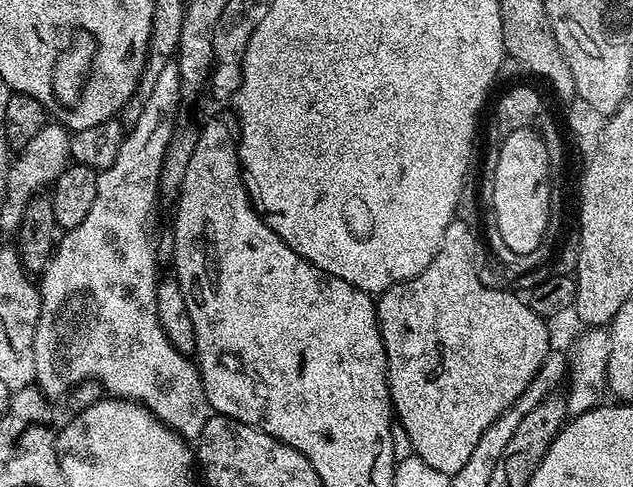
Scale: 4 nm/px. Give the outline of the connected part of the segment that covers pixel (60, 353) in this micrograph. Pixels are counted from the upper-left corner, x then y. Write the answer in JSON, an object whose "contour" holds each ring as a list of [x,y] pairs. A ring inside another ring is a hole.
{"contour":[[[171,60],[160,68],[160,76],[156,76],[156,84],[152,84],[152,92],[148,95],[148,101],[142,106],[140,120],[136,120],[136,124],[131,130],[125,131],[125,138],[120,144],[116,160],[113,161],[110,168],[99,173],[98,183],[96,184],[96,201],[92,204],[88,216],[84,216],[84,220],[80,220],[80,224],[76,224],[76,228],[65,231],[59,237],[54,253],[50,255],[50,263],[46,265],[45,270],[40,275],[42,303],[40,304],[40,316],[38,317],[36,336],[34,337],[34,359],[36,360],[34,382],[38,389],[46,395],[47,399],[54,400],[54,398],[64,397],[65,394],[67,397],[80,382],[96,381],[102,385],[103,391],[107,395],[126,398],[129,402],[138,402],[145,410],[153,412],[165,426],[172,428],[180,437],[187,440],[197,440],[204,428],[206,419],[210,417],[212,411],[206,399],[204,384],[195,359],[180,353],[170,343],[168,336],[164,336],[164,328],[160,328],[160,320],[156,316],[156,292],[158,291],[160,275],[158,275],[158,262],[154,259],[154,242],[150,239],[150,217],[154,214],[154,205],[159,205],[160,202],[158,192],[160,168],[164,164],[164,152],[168,152],[168,140],[172,138],[172,132],[180,117],[178,106],[181,107],[182,105],[180,72],[178,71],[177,61]]]}

